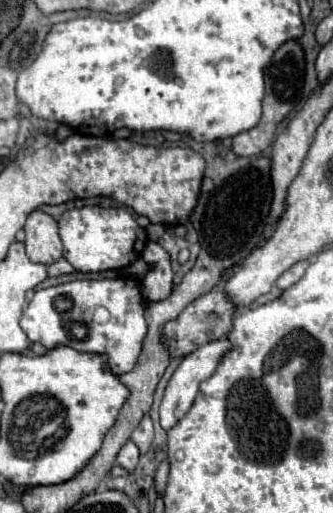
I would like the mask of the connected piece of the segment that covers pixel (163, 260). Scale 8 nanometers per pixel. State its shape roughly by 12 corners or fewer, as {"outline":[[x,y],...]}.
{"outline":[[145,246],[151,270],[143,278],[149,302],[173,290],[171,256],[161,246]]}

